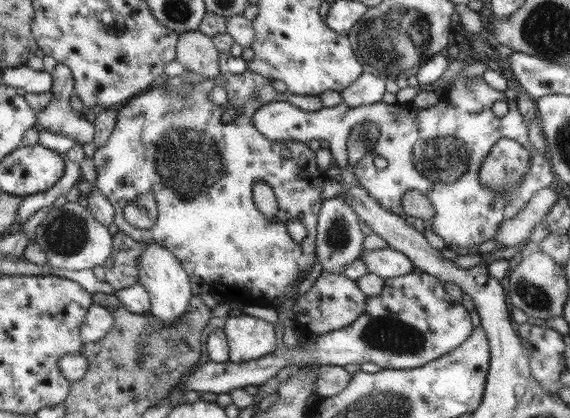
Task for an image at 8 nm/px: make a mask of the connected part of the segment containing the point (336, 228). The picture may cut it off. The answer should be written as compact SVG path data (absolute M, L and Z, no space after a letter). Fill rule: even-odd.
M339 197L324 199L317 219L317 240L315 252L317 262L321 264L322 272L340 273L342 269L353 263L356 259L362 259L362 242L359 218L357 214Z

